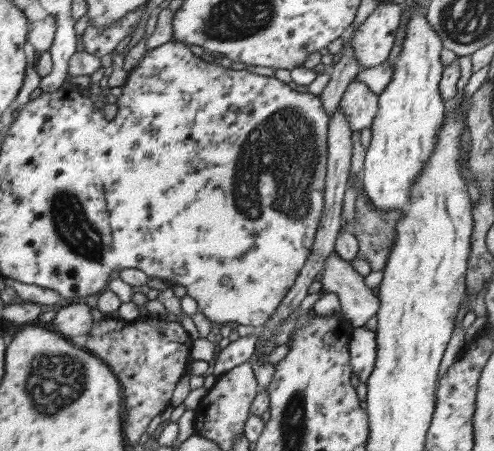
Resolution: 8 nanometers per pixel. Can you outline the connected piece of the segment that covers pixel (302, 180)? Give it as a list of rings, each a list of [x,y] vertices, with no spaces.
[[[173,39],[164,45],[146,50],[142,60],[127,73],[126,82],[122,87],[122,95],[116,100],[115,112],[112,118],[112,135],[116,135],[116,151],[112,151],[112,155],[104,155],[104,163],[93,164],[98,171],[120,171],[120,175],[116,175],[116,179],[112,179],[112,183],[108,183],[108,211],[112,211],[112,255],[116,255],[116,267],[120,267],[123,270],[130,268],[139,269],[150,278],[157,277],[168,280],[172,284],[180,283],[180,285],[184,285],[187,294],[197,301],[198,311],[204,313],[211,322],[214,321],[220,325],[226,325],[228,322],[234,321],[234,323],[240,325],[252,325],[252,327],[259,329],[269,320],[270,315],[275,312],[275,309],[280,305],[288,290],[294,285],[295,279],[298,277],[304,262],[311,254],[315,233],[318,229],[321,215],[323,214],[329,117],[327,112],[324,111],[321,98],[319,95],[310,94],[310,92],[298,92],[290,88],[287,83],[280,81],[276,76],[264,76],[245,69],[234,70],[233,68],[226,68],[215,62],[206,62],[200,56],[196,56],[186,44],[178,41],[174,42]]]

